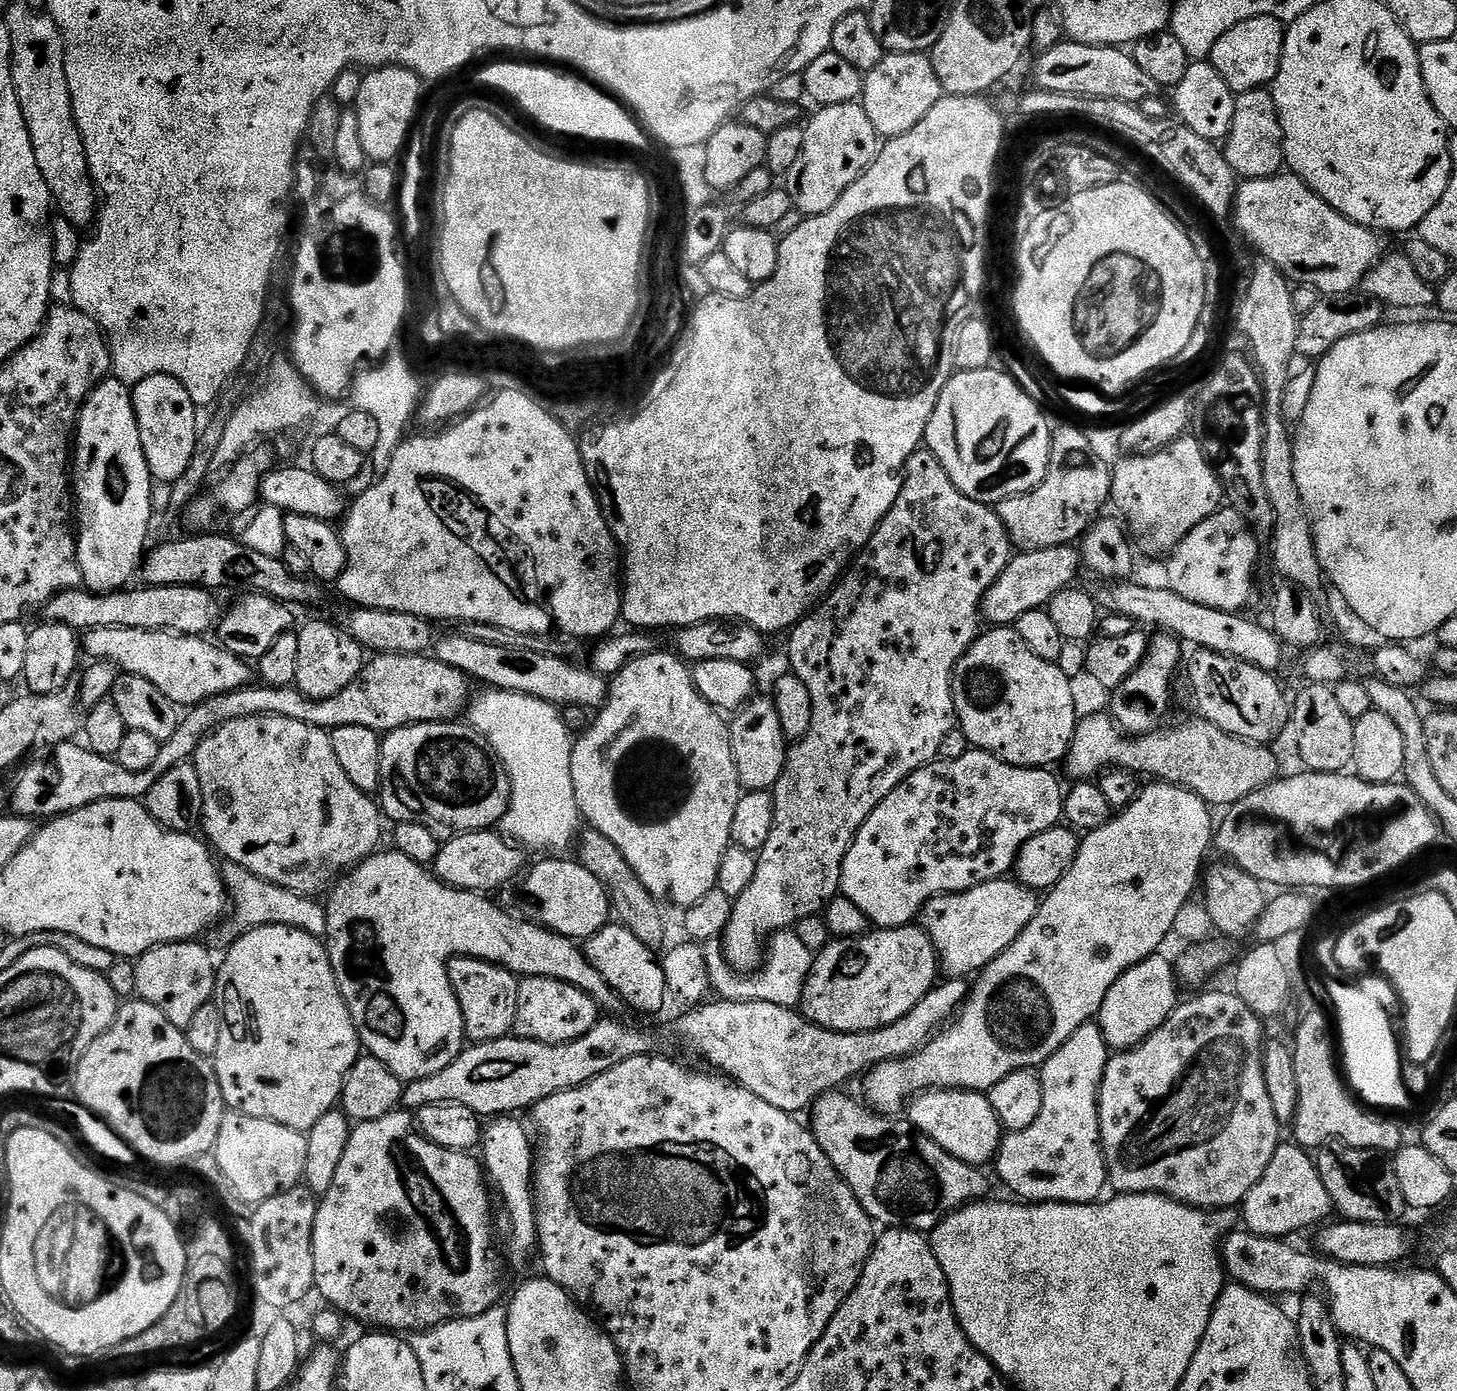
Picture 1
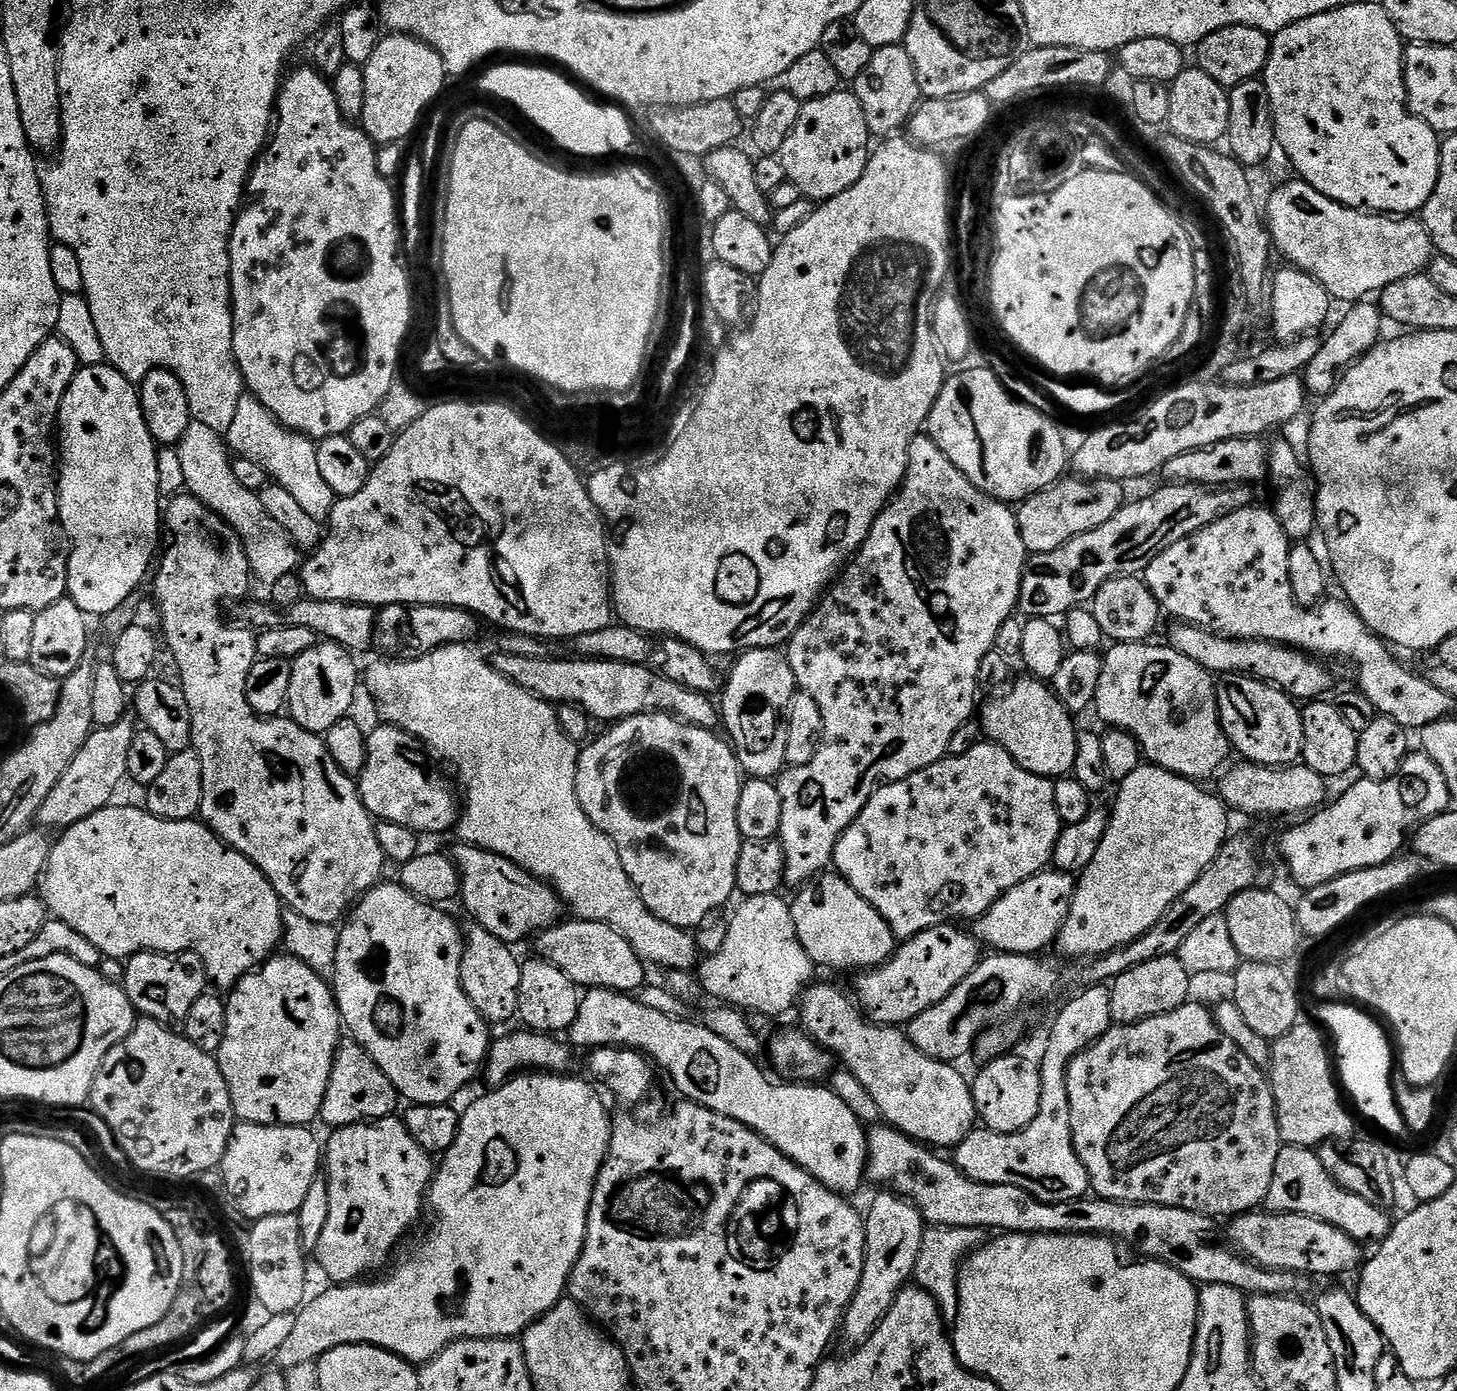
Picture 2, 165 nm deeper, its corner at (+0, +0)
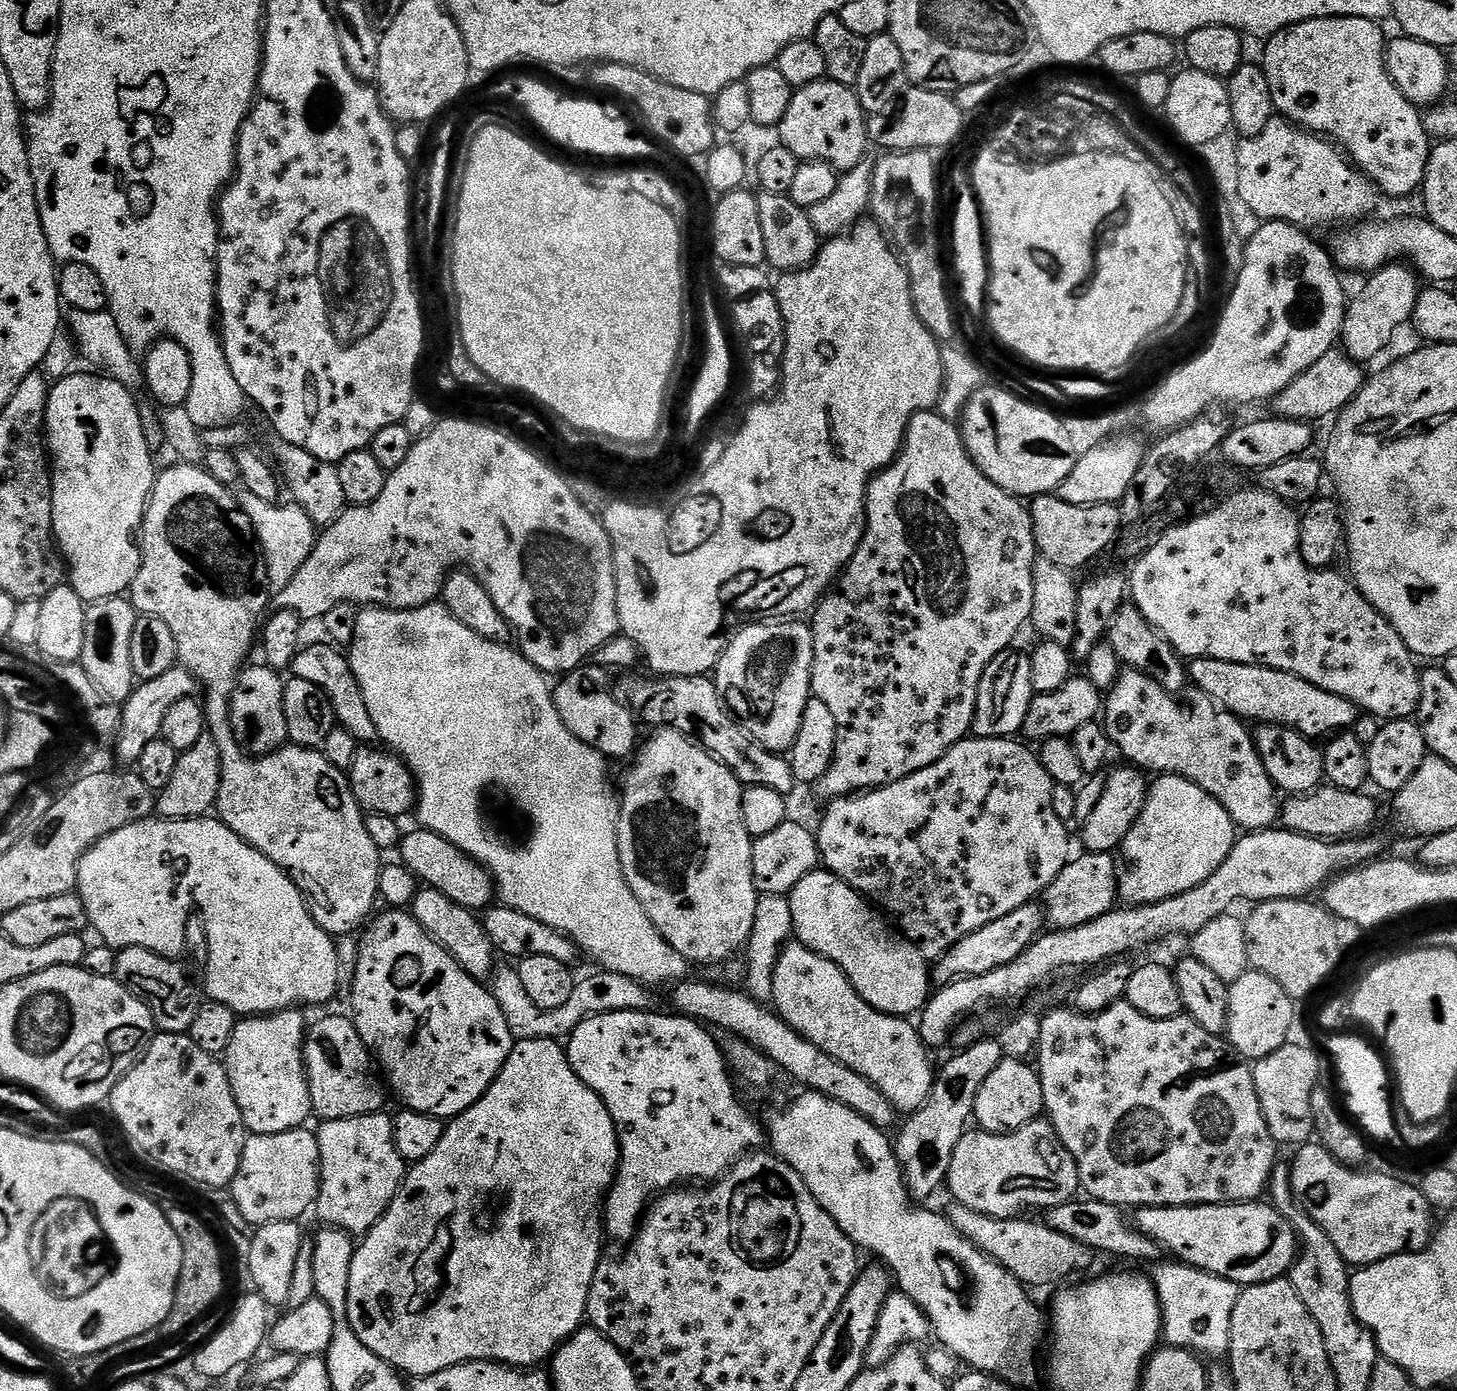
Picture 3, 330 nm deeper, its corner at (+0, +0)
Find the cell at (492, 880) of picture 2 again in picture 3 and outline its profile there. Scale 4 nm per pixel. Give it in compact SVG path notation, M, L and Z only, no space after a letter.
M423 826L417 829L417 832L403 833L398 845L399 863L413 872L417 881L446 894L450 902L458 902L458 906L473 910L487 909L494 900L494 881L488 869L471 856L460 852L458 846L454 846L438 833L431 832L429 828Z

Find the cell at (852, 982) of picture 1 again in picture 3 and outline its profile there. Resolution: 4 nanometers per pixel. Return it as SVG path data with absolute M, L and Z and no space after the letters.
M1039 903L1023 904L1018 910L1006 914L1006 918L994 918L986 926L962 938L948 952L944 953L934 964L934 976L940 982L959 980L966 976L990 974L990 970L998 970L1014 958L1021 956L1027 948L1041 935L1042 908Z

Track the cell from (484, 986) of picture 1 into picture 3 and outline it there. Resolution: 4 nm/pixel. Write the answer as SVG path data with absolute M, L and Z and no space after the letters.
M424 886L412 899L410 911L412 917L422 926L422 930L439 940L441 946L456 959L458 966L466 970L466 974L481 982L487 981L493 975L498 964L498 953L486 934L481 917L473 909L458 906L458 902L450 902L446 894Z

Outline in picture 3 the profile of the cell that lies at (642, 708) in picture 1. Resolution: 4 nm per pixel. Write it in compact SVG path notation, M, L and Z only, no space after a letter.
M670 726L653 732L656 733L645 744L643 741L639 745L619 797L620 823L616 826L616 837L624 877L650 922L654 922L662 938L682 958L693 965L720 966L747 945L758 901L752 869L754 838L742 822L744 788L721 760L711 756L695 740Z

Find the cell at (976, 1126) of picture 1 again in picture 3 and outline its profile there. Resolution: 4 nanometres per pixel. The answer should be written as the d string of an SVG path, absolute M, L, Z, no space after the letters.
M788 942L780 949L780 956L777 958L777 964L773 970L773 992L771 1003L774 1005L775 1011L783 1020L787 1022L795 1032L799 1032L805 1040L810 1041L814 1046L818 1046L820 1052L825 1052L830 1058L834 1058L840 1064L850 1066L850 1070L854 1070L858 1074L862 1074L862 1078L866 1078L872 1085L882 1092L884 1097L891 1102L893 1109L897 1113L911 1114L917 1112L921 1106L928 1100L928 1095L932 1089L932 1081L934 1079L934 1064L932 1068L932 1060L930 1049L924 1043L920 1036L920 1029L911 1019L902 1016L887 1016L886 1013L880 1012L874 1006L867 1004L863 998L854 990L854 986L846 978L846 974L834 962L830 962L824 956L819 956L814 950L810 950L806 945L799 942Z

